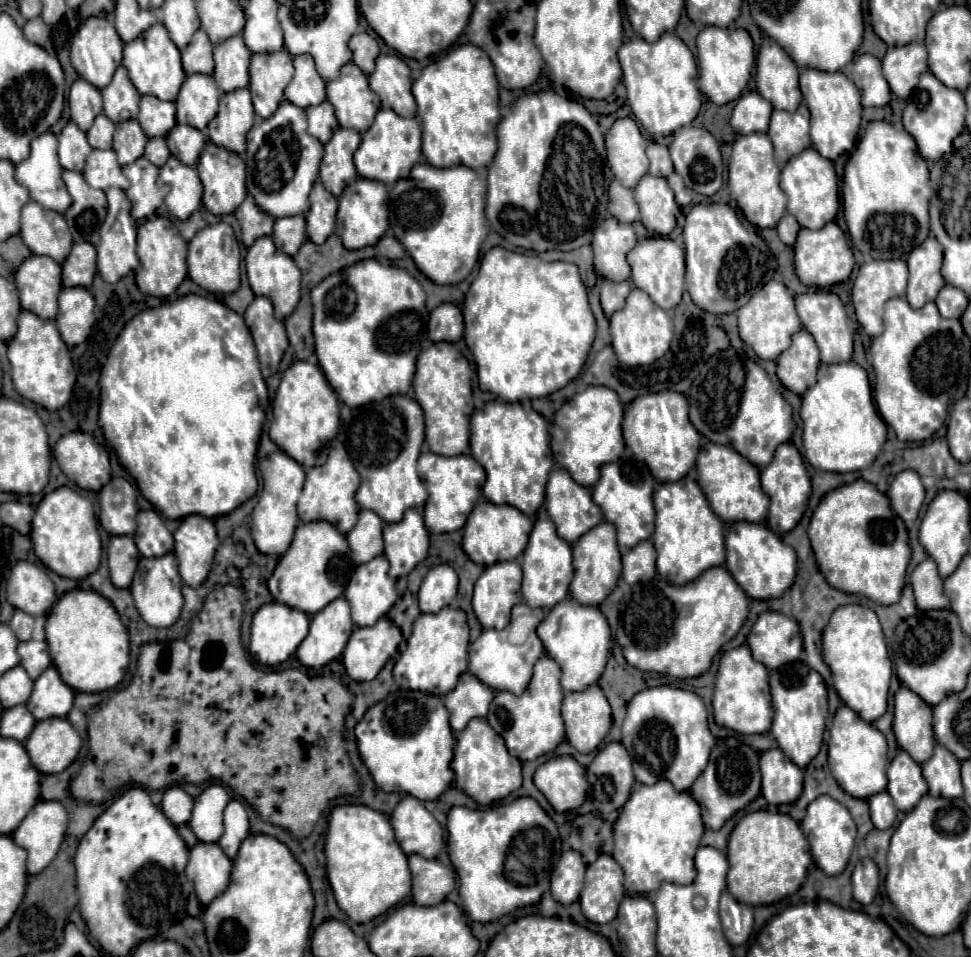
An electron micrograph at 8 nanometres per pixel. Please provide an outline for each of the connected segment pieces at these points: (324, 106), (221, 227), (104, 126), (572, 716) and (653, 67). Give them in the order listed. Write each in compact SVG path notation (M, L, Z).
M328 100L318 106L306 108L306 116L308 116L308 134L318 138L320 142L328 142L332 132L338 128L334 108Z
M224 222L202 228L188 244L188 276L208 292L230 294L240 286L240 246L232 228Z
M100 114L100 116L96 116L92 128L86 132L88 142L92 144L92 148L108 150L108 148L112 148L112 132L114 130L116 130L116 124L112 120L108 120L104 114Z
M596 684L592 688L586 688L584 692L568 692L562 702L562 718L566 722L566 738L568 742L582 754L588 754L598 748L598 744L606 738L612 724L610 704L602 692L602 688Z
M664 32L656 44L634 38L622 44L618 58L624 72L622 82L628 90L628 104L650 136L670 136L698 116L702 96L696 84L696 60L690 48L674 32Z

